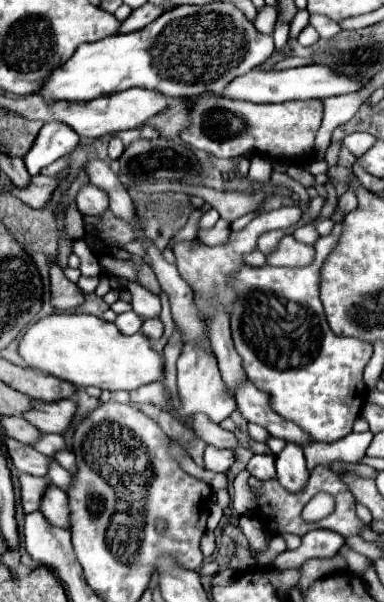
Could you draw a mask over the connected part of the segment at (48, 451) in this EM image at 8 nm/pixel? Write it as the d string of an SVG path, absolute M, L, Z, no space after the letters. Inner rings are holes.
M45 435L45 437L41 437L41 441L37 441L35 449L39 449L47 457L53 457L55 453L67 449L65 437L63 435Z

